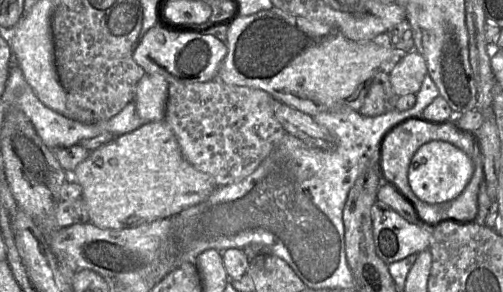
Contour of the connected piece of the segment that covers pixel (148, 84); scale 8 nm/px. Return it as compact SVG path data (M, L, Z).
M147 74L137 84L134 103L140 119L145 122L164 120L169 82L160 74Z

